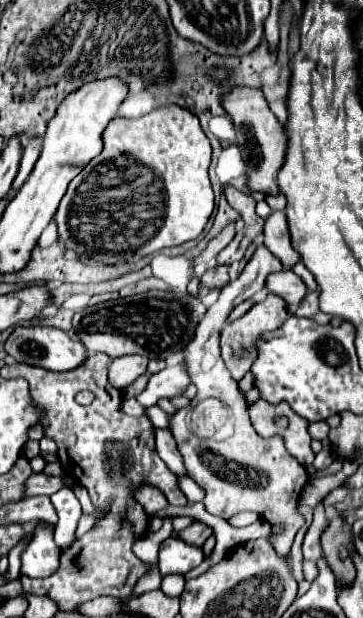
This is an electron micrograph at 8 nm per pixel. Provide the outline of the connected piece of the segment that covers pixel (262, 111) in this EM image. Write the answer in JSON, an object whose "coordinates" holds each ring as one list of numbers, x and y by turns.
{"coordinates":[[234,86,228,90,222,100,222,108,234,122,236,130,236,146,240,148,246,164,248,164,248,182,246,186,250,190,258,190,264,194,278,194,278,184,276,184,276,172,280,170,284,162,284,148,286,148,286,138,282,124,278,118,272,114,268,108,264,94,256,88,246,88,246,86]]}

